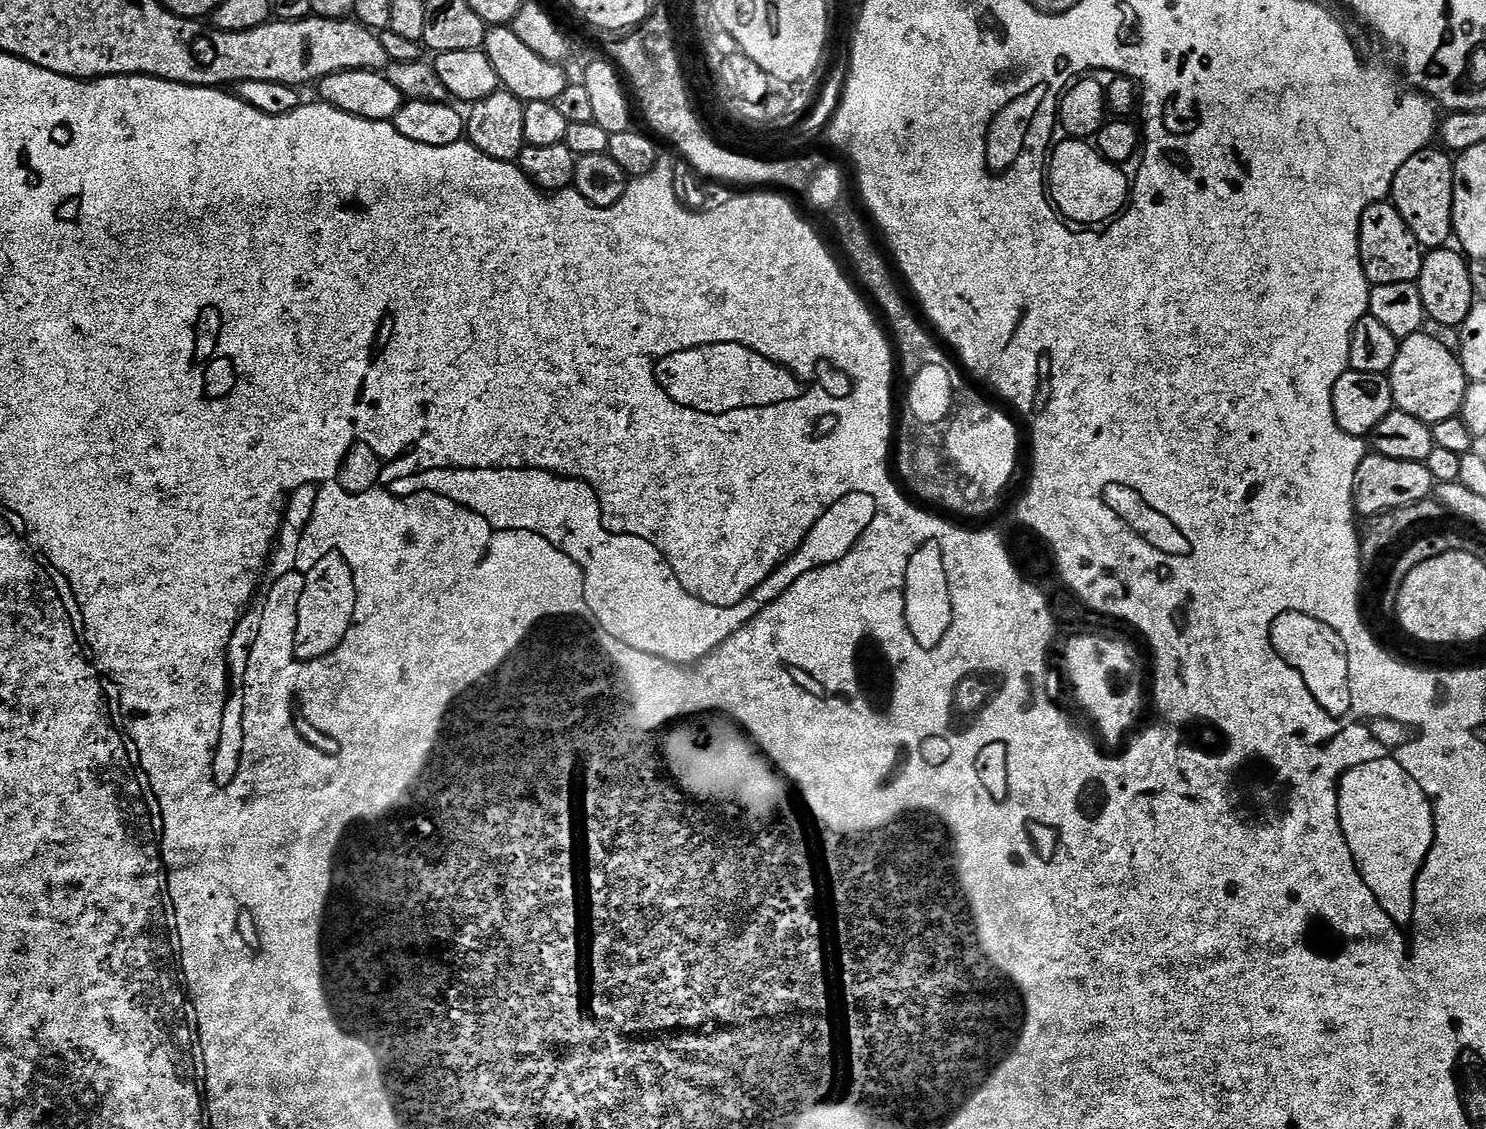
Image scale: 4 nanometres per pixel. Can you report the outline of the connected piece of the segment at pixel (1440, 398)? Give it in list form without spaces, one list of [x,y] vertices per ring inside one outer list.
[[[1421,330],[1400,341],[1398,358],[1394,358],[1394,366],[1387,373],[1387,378],[1392,387],[1393,405],[1431,426],[1446,422],[1446,418],[1451,416],[1459,416],[1470,381],[1464,375],[1457,353],[1426,333]]]

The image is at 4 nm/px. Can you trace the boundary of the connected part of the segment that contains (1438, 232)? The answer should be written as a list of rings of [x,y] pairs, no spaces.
[[[1429,146],[1409,158],[1392,183],[1391,203],[1396,205],[1398,214],[1402,214],[1406,226],[1410,226],[1414,238],[1418,238],[1420,247],[1425,250],[1443,248],[1453,239],[1455,169],[1453,157],[1447,151]]]

